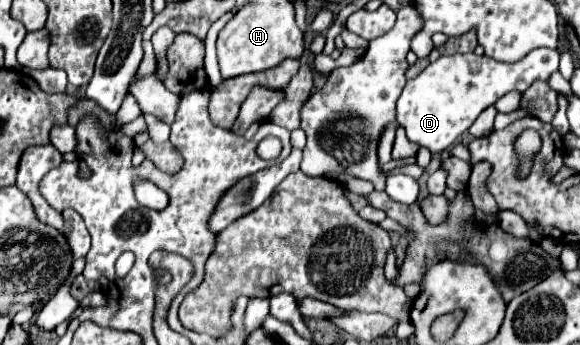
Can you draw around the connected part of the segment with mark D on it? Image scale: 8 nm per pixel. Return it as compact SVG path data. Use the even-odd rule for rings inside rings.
M533 49L517 63L499 63L487 55L477 57L475 53L441 55L429 63L415 79L407 81L397 101L397 123L403 125L407 137L427 147L433 155L453 147L457 137L471 127L477 115L493 105L507 91L525 91L535 79L549 79L559 67L557 49Z

